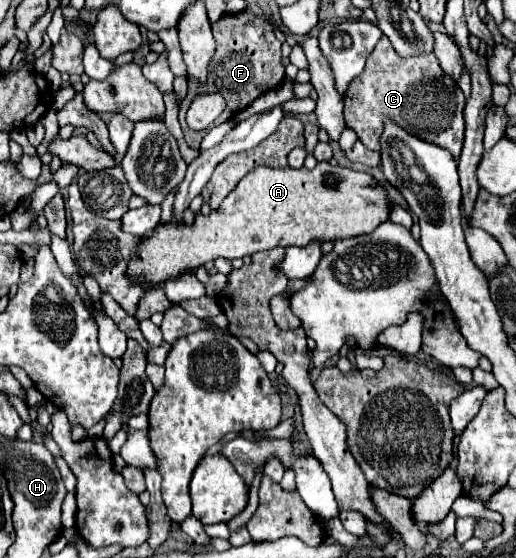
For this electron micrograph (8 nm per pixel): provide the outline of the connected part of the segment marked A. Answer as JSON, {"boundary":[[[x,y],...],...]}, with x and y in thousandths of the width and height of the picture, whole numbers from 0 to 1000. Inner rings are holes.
{"boundary":[[[640,290],[612,294],[609,305],[496,301],[461,326],[422,376],[399,387],[384,380],[372,405],[333,398],[302,405],[260,448],[244,495],[252,505],[271,509],[275,520],[291,520],[419,462],[457,466],[531,441],[593,441],[605,427],[643,434],[721,416],[752,394],[752,376],[748,341],[709,308],[686,308]]]}

